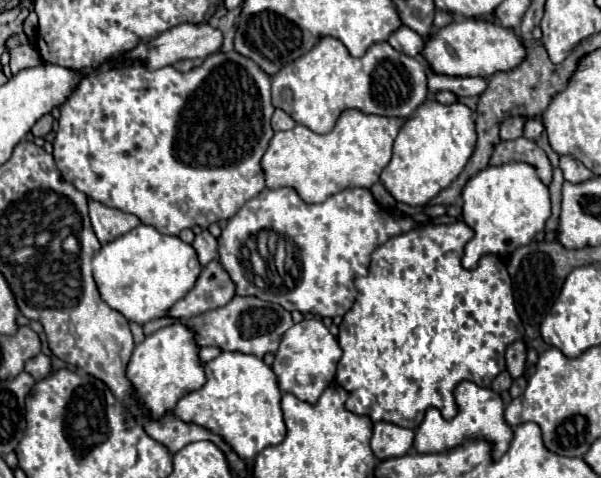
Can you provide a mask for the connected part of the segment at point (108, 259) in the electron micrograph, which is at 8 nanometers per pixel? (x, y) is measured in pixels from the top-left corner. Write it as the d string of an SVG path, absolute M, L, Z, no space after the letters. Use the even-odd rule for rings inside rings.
M137 226L131 232L123 234L101 246L101 250L93 258L93 278L103 302L107 302L113 310L123 314L129 322L145 324L153 318L161 318L177 300L181 300L197 282L201 272L201 264L191 244L185 244L177 236L159 234L153 226Z

